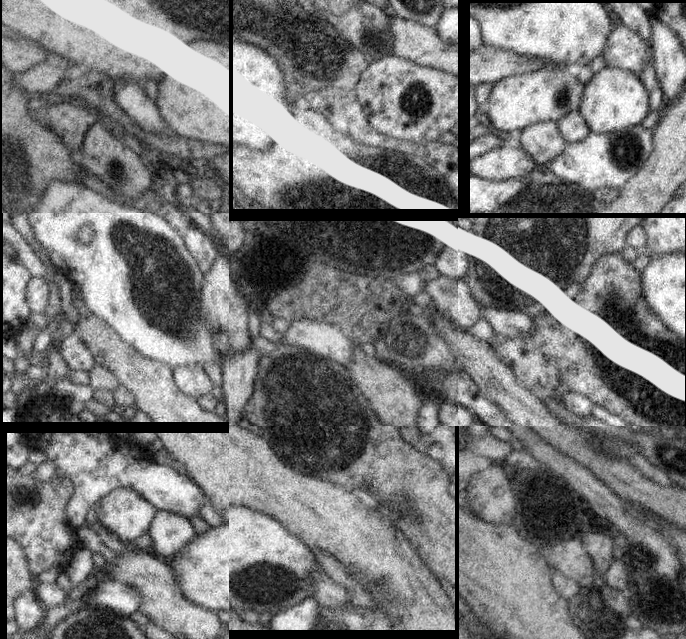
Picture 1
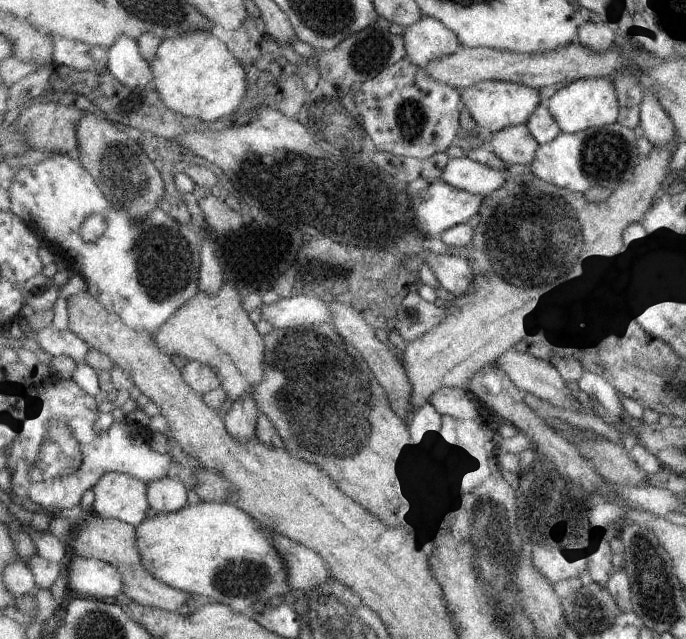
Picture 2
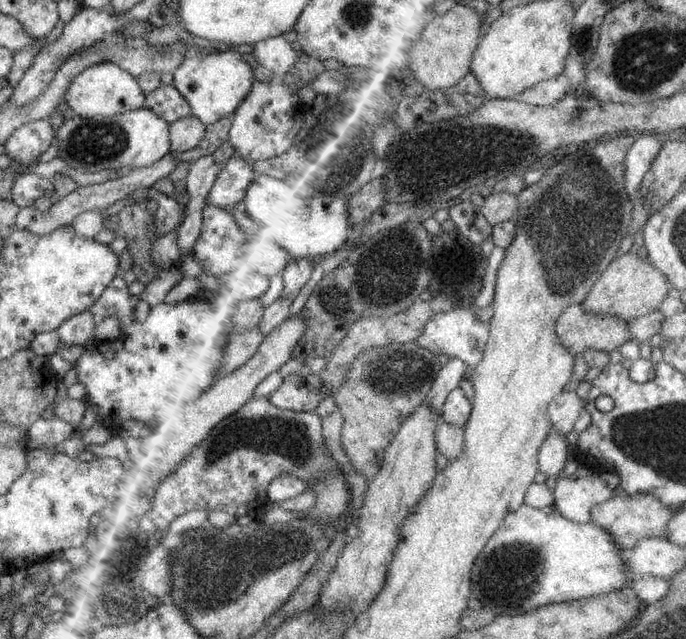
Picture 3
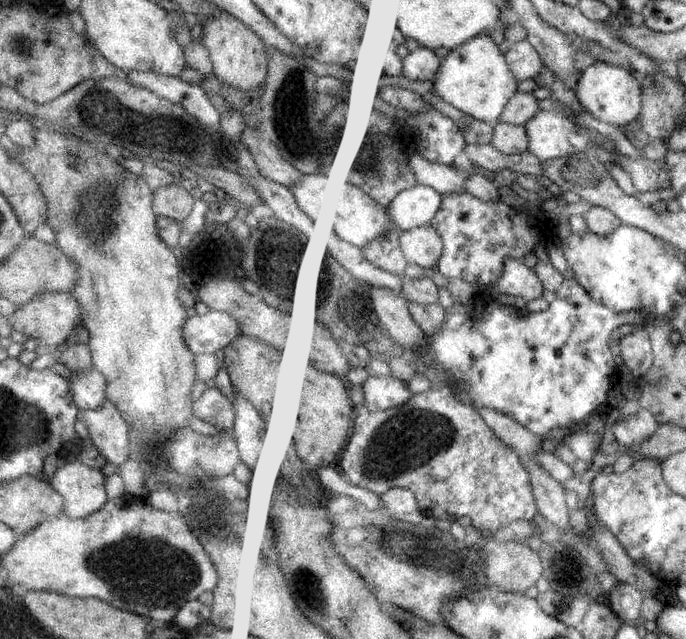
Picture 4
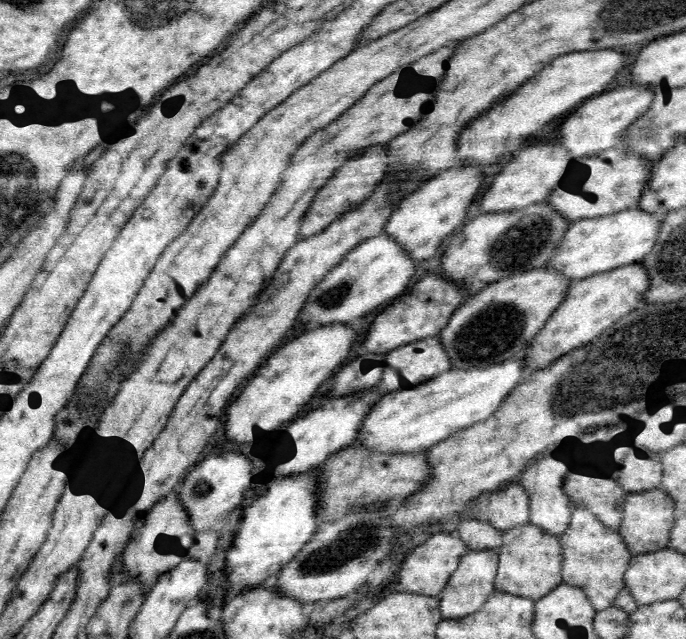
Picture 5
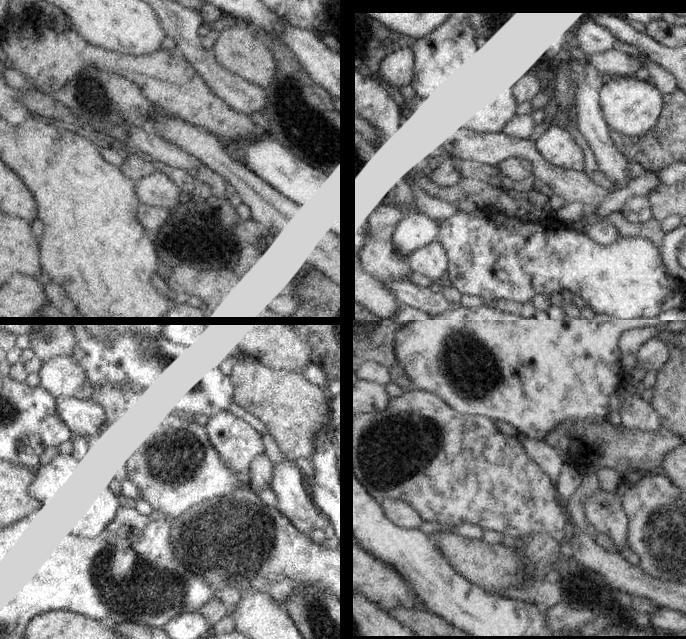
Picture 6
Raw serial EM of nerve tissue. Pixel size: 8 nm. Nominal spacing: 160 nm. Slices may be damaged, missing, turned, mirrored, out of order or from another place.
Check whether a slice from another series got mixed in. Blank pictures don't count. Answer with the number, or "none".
5

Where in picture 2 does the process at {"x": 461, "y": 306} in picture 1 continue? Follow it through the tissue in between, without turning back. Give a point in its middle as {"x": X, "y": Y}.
{"x": 455, "y": 273}

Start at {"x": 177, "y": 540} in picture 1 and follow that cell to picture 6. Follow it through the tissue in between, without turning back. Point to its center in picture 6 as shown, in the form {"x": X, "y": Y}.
{"x": 86, "y": 417}

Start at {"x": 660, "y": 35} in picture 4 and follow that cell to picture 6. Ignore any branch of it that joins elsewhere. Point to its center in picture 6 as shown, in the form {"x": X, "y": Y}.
{"x": 614, "y": 62}

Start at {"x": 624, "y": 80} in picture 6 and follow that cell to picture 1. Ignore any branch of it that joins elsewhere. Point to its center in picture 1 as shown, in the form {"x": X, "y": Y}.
{"x": 615, "y": 99}

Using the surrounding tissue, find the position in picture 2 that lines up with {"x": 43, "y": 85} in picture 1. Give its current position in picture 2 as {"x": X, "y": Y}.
{"x": 50, "y": 73}

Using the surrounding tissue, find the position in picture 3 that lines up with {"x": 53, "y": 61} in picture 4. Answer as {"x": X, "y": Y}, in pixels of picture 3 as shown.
{"x": 617, "y": 69}

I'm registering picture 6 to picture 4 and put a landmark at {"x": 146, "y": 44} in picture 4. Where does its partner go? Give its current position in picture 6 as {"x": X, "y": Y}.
{"x": 145, "y": 37}

